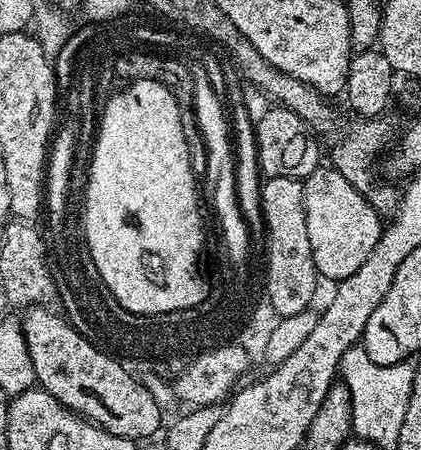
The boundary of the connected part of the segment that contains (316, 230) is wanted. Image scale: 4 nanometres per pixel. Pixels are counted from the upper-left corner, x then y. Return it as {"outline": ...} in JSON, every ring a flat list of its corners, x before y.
{"outline":[[319,165,303,181,307,237,311,240,311,257,322,280,340,281,359,269,381,238,383,221,364,195,360,195,332,165]]}

